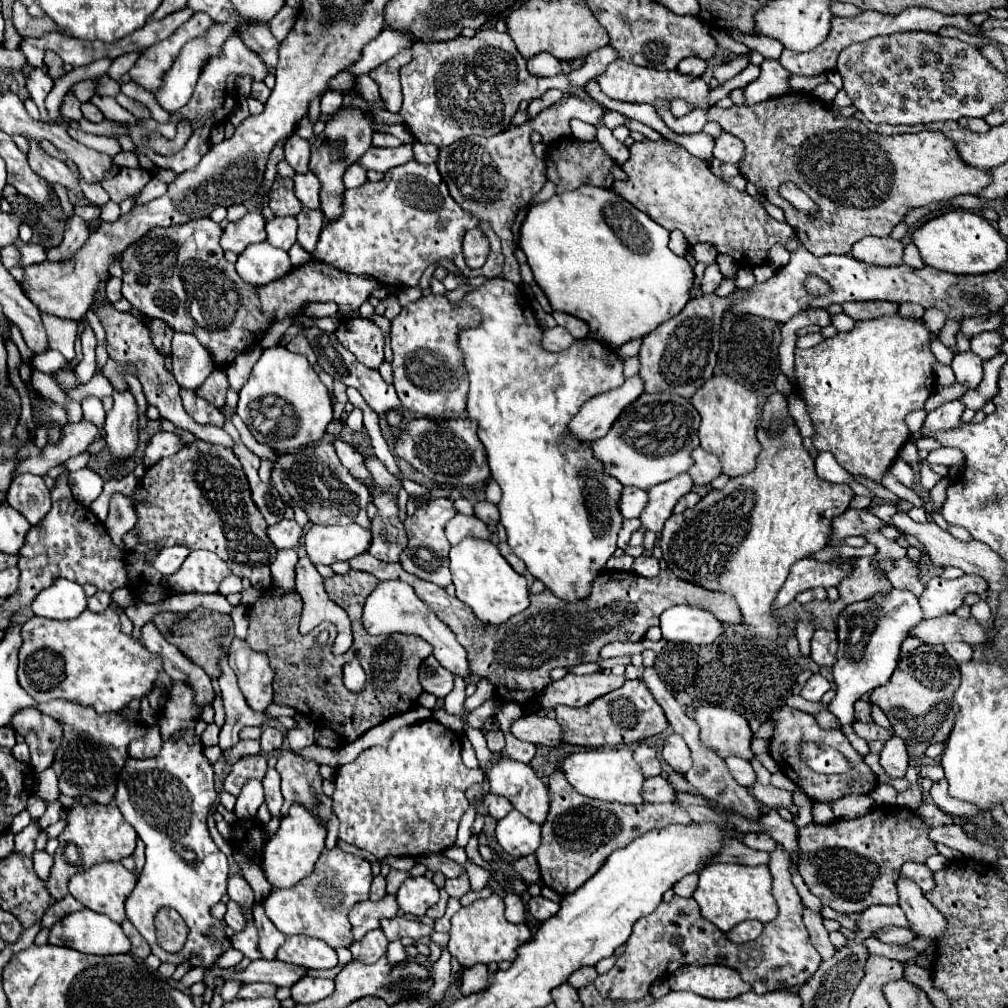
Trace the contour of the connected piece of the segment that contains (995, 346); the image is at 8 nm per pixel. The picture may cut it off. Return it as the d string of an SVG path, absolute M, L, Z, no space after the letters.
M983 332L971 340L971 352L981 356L983 360L991 360L1001 352L1003 338L999 332Z

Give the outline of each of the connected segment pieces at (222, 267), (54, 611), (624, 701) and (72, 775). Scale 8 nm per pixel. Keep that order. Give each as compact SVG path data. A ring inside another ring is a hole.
M209 218L193 220L181 226L171 228L155 228L147 232L141 240L131 244L123 252L123 298L131 302L131 306L139 308L149 318L161 318L167 322L173 330L189 332L193 334L197 330L197 340L209 348L217 362L229 364L235 360L239 352L245 348L253 348L261 342L263 334L271 326L269 316L263 316L259 310L259 298L255 292L255 286L247 284L237 272L235 264L225 260L225 252L219 246L223 232L221 226L215 224ZM197 298L197 324L189 314L191 302Z
M55 580L33 600L33 612L43 618L69 620L87 608L87 596L77 582Z
M629 680L625 686L593 700L583 708L557 706L555 712L557 712L557 722L563 730L563 740L567 744L591 746L591 748L639 742L643 738L661 734L669 726L665 714L661 712L661 706L655 702L655 698L641 680Z
M53 700L35 706L39 712L53 716L65 732L65 740L57 750L53 770L59 774L61 794L89 796L99 804L109 804L115 796L117 776L127 758L127 746L131 740L137 740L145 734L145 724L125 722L119 714L97 714L93 708L73 704L71 700Z

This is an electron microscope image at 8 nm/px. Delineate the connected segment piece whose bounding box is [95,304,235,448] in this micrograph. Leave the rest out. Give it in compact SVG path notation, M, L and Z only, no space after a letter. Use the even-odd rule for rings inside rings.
M103 304L101 308L97 308L95 312L107 332L107 352L113 360L117 362L133 362L137 366L137 372L139 372L139 382L143 384L143 392L145 392L145 398L151 406L155 406L161 414L161 418L173 422L175 426L183 428L183 430L189 430L193 432L199 440L205 440L205 442L211 442L211 444L221 444L225 448L233 448L235 442L233 438L223 430L223 428L217 428L217 426L203 426L203 424L197 424L185 410L183 410L183 404L181 404L181 396L179 396L179 384L175 380L175 376L165 368L165 358L157 352L157 348L153 348L153 342L151 342L151 336L149 336L149 328L137 320L135 316L131 316L129 312L119 312L113 308L113 304Z

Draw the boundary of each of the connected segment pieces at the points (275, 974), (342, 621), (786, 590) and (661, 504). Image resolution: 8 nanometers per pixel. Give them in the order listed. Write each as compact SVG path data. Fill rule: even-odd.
M255 960L251 962L243 972L235 972L235 968L219 968L213 966L211 972L205 974L205 984L213 988L213 982L217 976L223 976L225 980L241 980L243 984L249 982L267 982L273 986L287 986L291 988L297 980L301 980L309 970L297 968L293 964L285 964L281 960Z
M307 556L299 558L295 572L297 572L297 592L303 598L303 616L299 632L307 634L321 622L331 622L337 628L333 652L335 654L347 652L353 642L349 616L335 602L329 600L323 588L323 576L315 570L315 566Z
M803 558L797 564L793 564L783 588L779 590L775 598L775 608L783 608L795 600L795 596L803 590L811 590L817 586L831 588L837 586L845 576L849 576L853 570L851 562L819 562L815 558Z
M683 472L681 476L675 476L673 480L661 482L649 490L649 502L645 510L641 512L639 520L647 530L661 532L665 520L673 514L673 506L681 496L691 492L693 488L693 478Z

